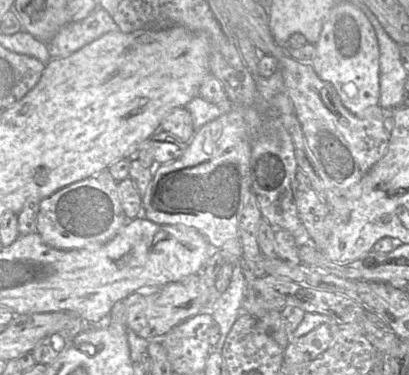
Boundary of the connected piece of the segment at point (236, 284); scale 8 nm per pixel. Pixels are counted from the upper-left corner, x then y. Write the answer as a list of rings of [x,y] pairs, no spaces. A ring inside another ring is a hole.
[[[234,263],[233,274],[227,290],[222,293],[212,305],[207,308],[207,313],[213,317],[214,323],[220,328],[220,338],[212,352],[221,353],[226,338],[243,311],[243,301],[246,297],[246,280],[242,264]]]

